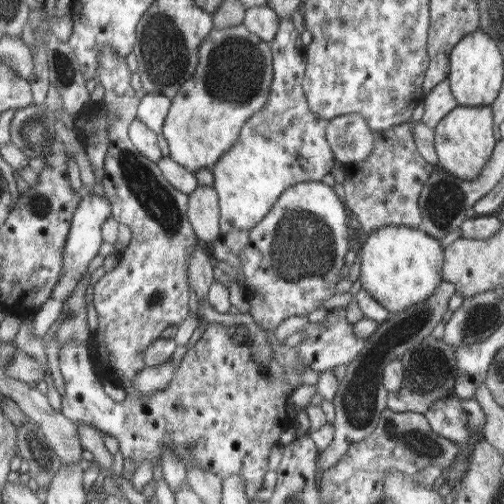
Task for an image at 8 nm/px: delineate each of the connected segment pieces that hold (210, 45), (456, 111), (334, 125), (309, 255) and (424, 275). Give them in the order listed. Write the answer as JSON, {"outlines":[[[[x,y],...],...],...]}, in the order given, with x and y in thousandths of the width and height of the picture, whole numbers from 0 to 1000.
{"outlines":[[[[466,48],[450,56],[427,52],[395,91],[395,123],[387,147],[375,159],[367,159],[355,183],[339,194],[339,214],[323,242],[323,270],[335,286],[335,313],[343,313],[379,341],[391,341],[395,333],[407,329],[419,333],[427,321],[435,321],[438,310],[470,282],[478,250],[530,206],[538,183],[538,155],[542,155],[542,103],[534,83],[494,63],[486,48]]],[[[907,210],[863,250],[863,298],[871,310],[871,329],[891,337],[907,353],[938,357],[954,345],[958,329],[974,317],[982,302],[978,274],[978,214],[974,210]]],[[[681,226],[653,238],[649,278],[665,313],[685,329],[712,325],[744,298],[744,262],[716,226]]],[[[589,361],[550,393],[542,417],[518,440],[494,452],[494,484],[466,508],[478,520],[490,603],[498,607],[494,623],[510,647],[538,659],[565,631],[613,627],[621,615],[633,615],[641,595],[665,583],[665,563],[685,548],[681,512],[692,496],[688,437],[688,421],[657,369],[641,361]]],[[[756,448],[728,460],[728,476],[708,500],[712,520],[712,563],[740,595],[748,595],[764,615],[800,619],[819,603],[851,591],[871,567],[875,528],[883,504],[871,476],[847,460],[815,448]]]]}

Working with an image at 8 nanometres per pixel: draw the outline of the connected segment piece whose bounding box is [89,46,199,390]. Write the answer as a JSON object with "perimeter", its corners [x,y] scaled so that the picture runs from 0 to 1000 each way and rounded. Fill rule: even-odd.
{"perimeter":[[[208,91],[196,107],[192,135],[192,159],[208,175],[204,198],[212,206],[216,274],[200,369],[208,393],[220,401],[224,433],[260,452],[264,492],[284,496],[300,516],[300,528],[232,528],[228,540],[208,540],[196,560],[185,563],[177,583],[196,631],[185,663],[185,694],[212,710],[216,746],[224,742],[244,774],[256,774],[272,738],[292,730],[284,694],[315,675],[327,651],[355,647],[375,627],[371,512],[395,476],[371,433],[375,389],[351,377],[323,349],[312,321],[284,310],[256,274],[256,246],[272,234],[272,210],[280,198],[260,175],[260,151],[248,115],[232,111],[220,91]]]}

